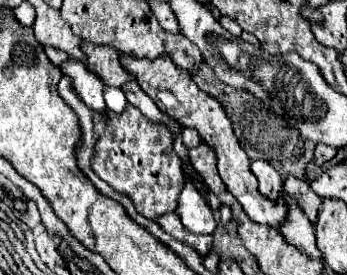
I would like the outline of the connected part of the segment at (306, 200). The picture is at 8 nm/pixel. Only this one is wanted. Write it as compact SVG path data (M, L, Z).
M288 175L284 179L284 193L304 211L304 215L310 219L310 223L316 223L316 215L318 215L322 199L310 189L308 181Z

